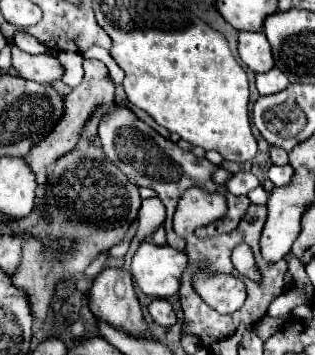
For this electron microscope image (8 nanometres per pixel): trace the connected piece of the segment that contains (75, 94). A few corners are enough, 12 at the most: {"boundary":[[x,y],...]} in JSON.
{"boundary":[[83,60],[83,82],[65,96],[65,118],[27,156],[39,184],[75,148],[101,104],[113,104],[109,70]]}

